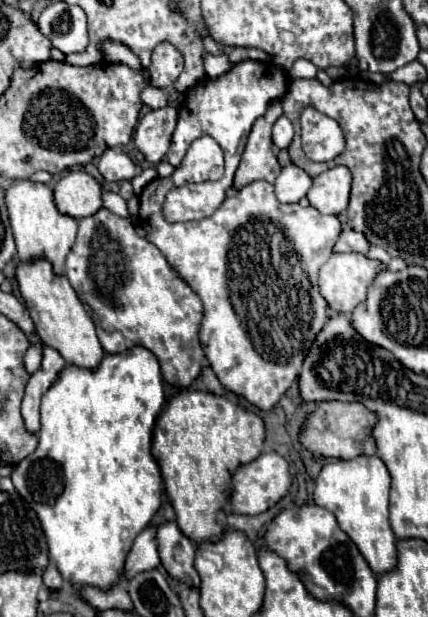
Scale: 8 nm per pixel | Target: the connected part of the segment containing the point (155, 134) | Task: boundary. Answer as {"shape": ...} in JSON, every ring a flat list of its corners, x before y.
{"shape":[[166,106,160,110,150,110,140,120,134,134,134,142,148,162,158,164,164,160,170,148,172,132,176,128,176,120,178,120,176,112,178,112,176,108]]}

